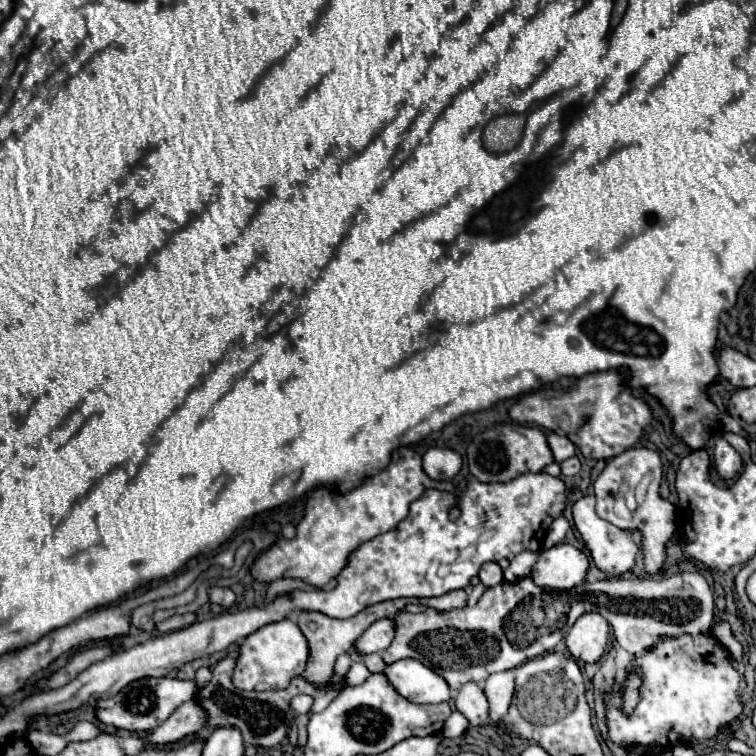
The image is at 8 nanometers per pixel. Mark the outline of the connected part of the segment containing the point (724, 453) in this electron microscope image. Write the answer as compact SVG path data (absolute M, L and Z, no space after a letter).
M721 438L715 440L715 450L713 450L713 464L717 470L717 476L721 480L733 480L739 470L743 468L741 456Z

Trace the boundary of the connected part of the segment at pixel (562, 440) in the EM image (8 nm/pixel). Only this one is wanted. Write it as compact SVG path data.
M549 432L547 442L549 442L549 448L553 452L555 462L563 462L563 460L575 456L575 446L571 444L571 440L567 440L567 436L559 436L555 432Z

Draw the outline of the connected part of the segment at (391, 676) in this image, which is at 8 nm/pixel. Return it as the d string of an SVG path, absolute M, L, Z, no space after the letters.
M413 658L397 660L395 664L389 664L383 672L389 680L389 684L415 704L439 704L449 702L449 686L441 676L435 676L425 664Z

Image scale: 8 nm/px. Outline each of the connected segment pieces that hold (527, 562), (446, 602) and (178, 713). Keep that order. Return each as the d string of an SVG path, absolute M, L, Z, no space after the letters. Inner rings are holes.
M521 552L511 560L511 566L503 572L505 582L515 582L521 578L527 578L531 574L531 566L537 560L537 552Z
M451 590L443 596L437 598L417 598L417 604L425 604L431 606L435 610L455 610L455 608L463 608L467 604L467 594L465 590Z
M189 700L187 704L181 704L159 728L153 730L149 742L153 744L173 744L181 740L187 734L195 734L205 726L205 712L195 704L195 700Z

